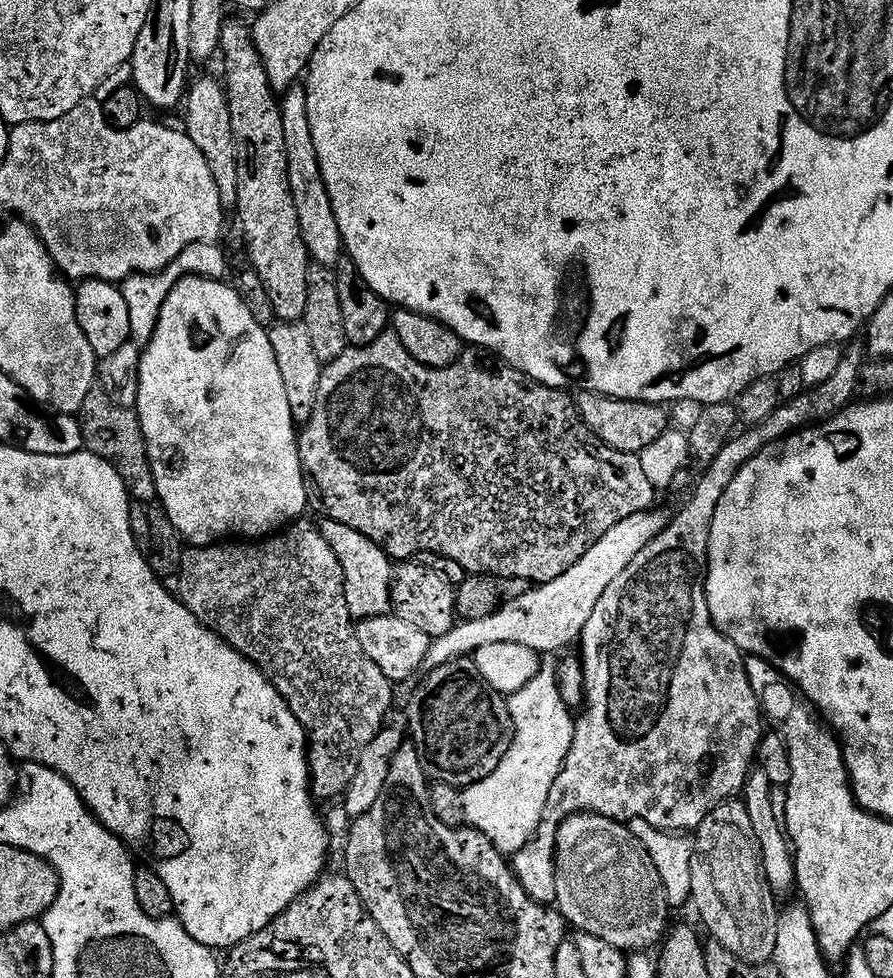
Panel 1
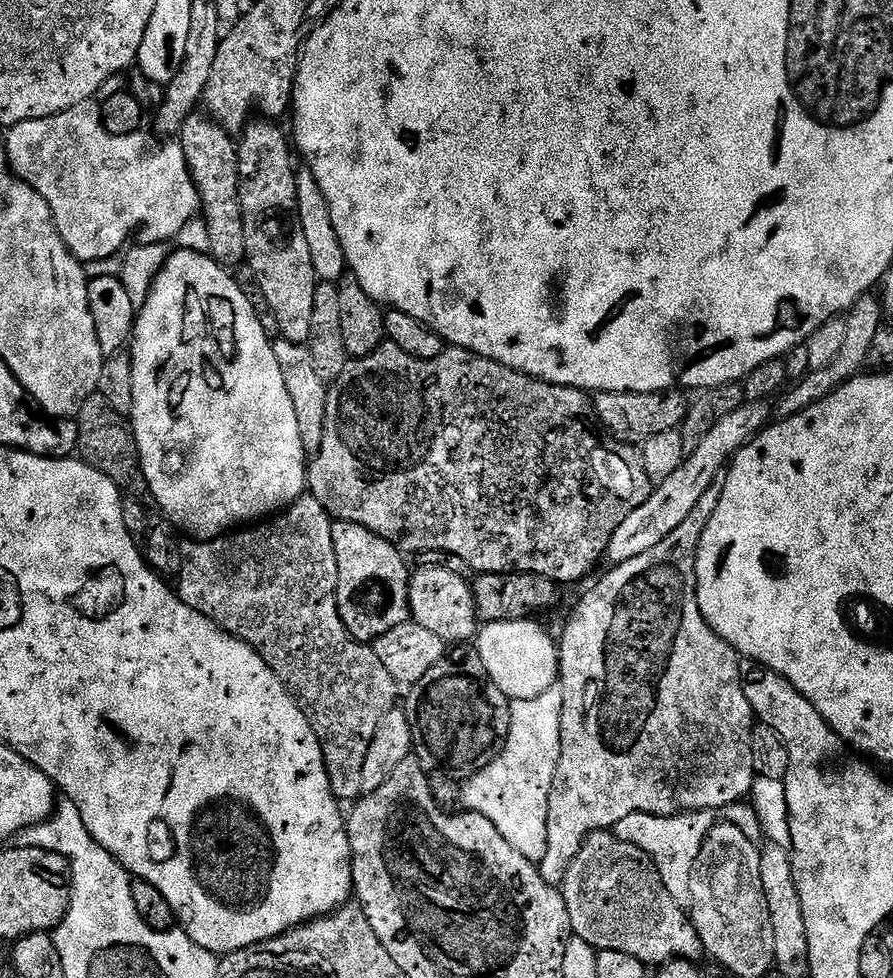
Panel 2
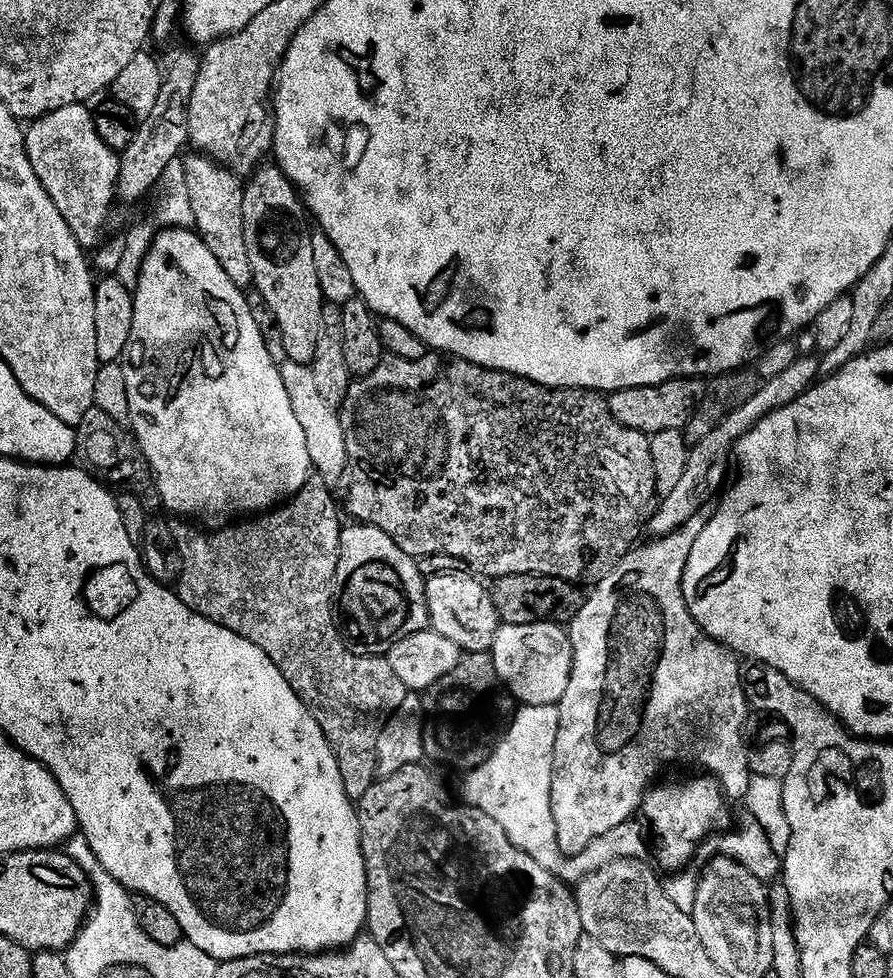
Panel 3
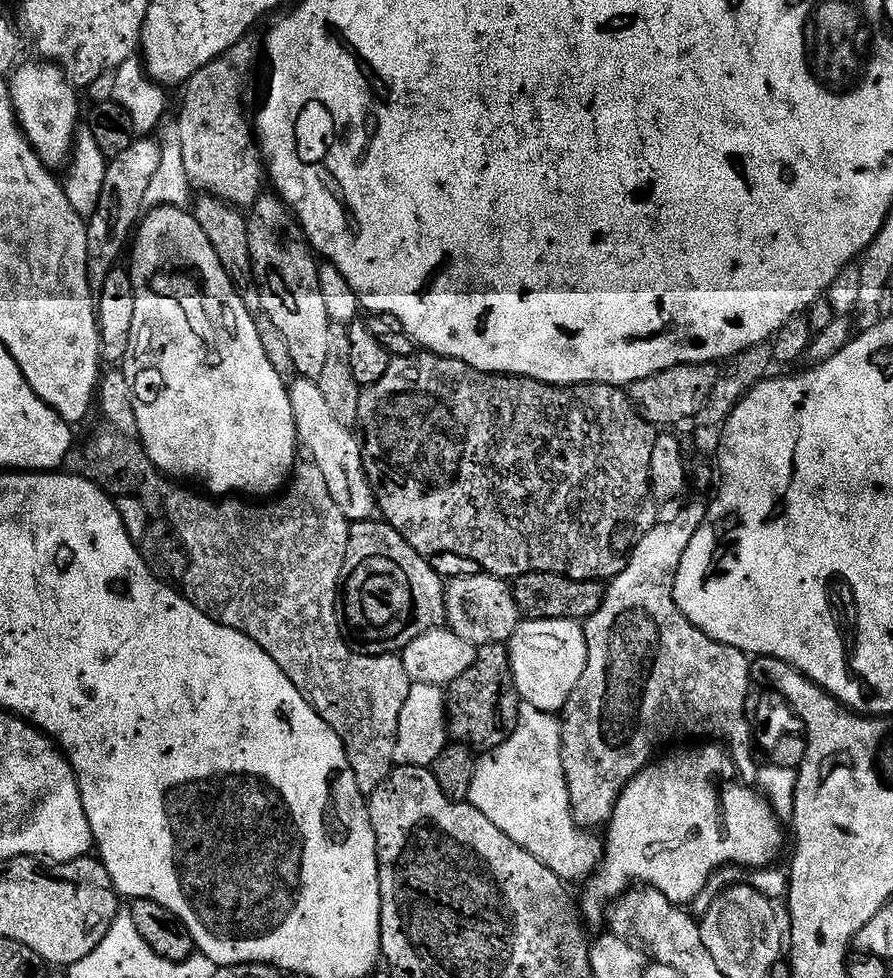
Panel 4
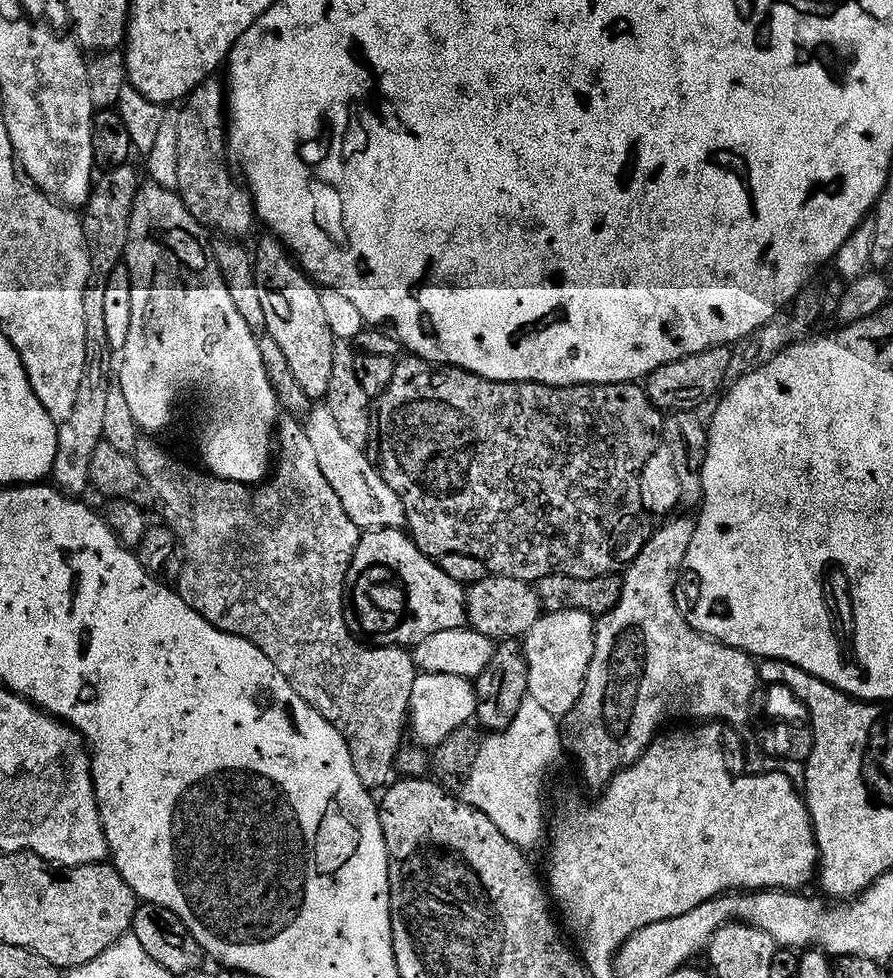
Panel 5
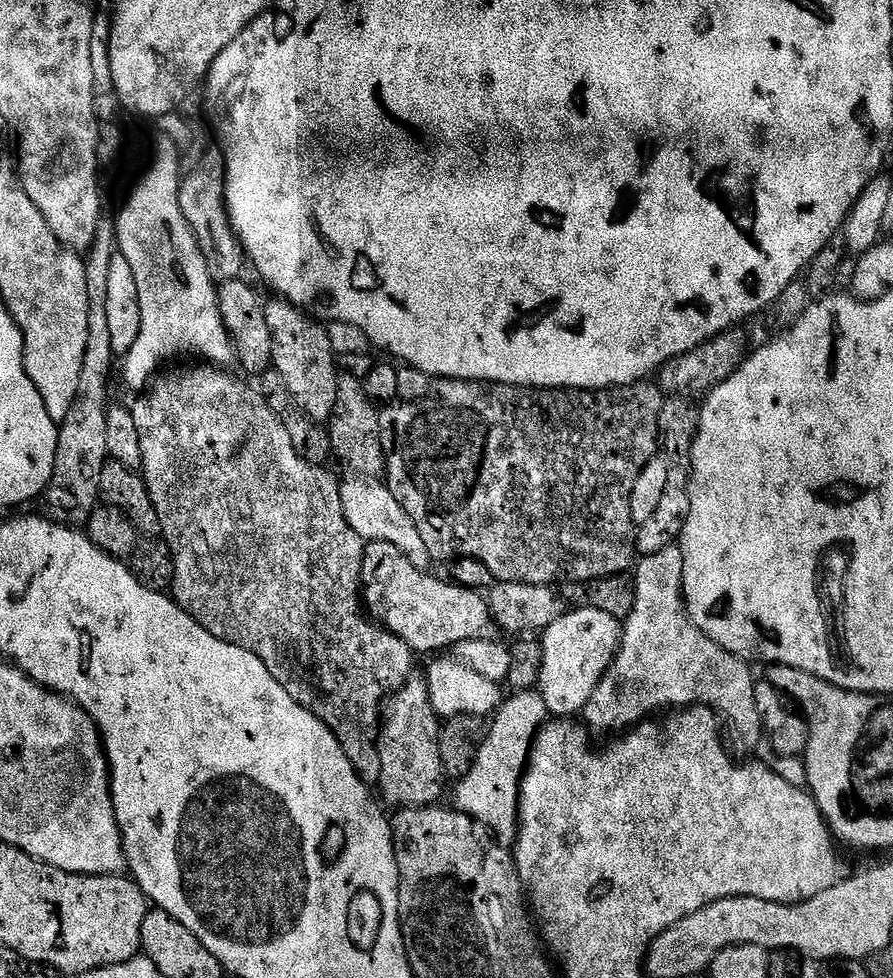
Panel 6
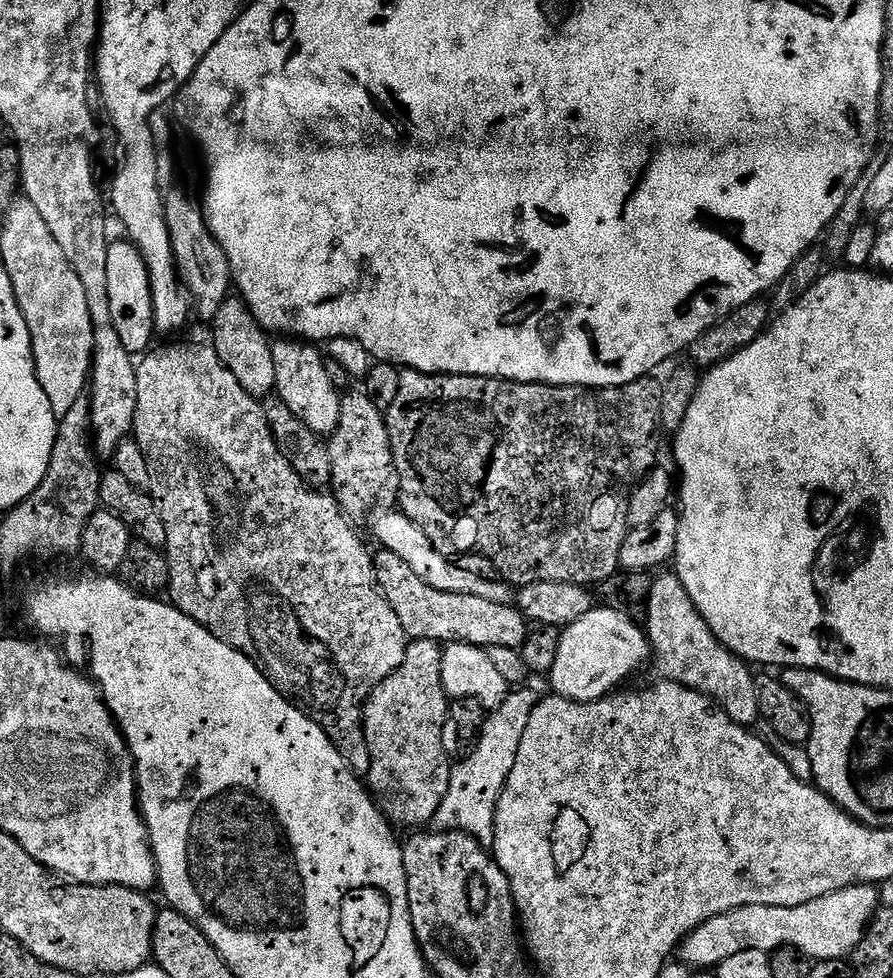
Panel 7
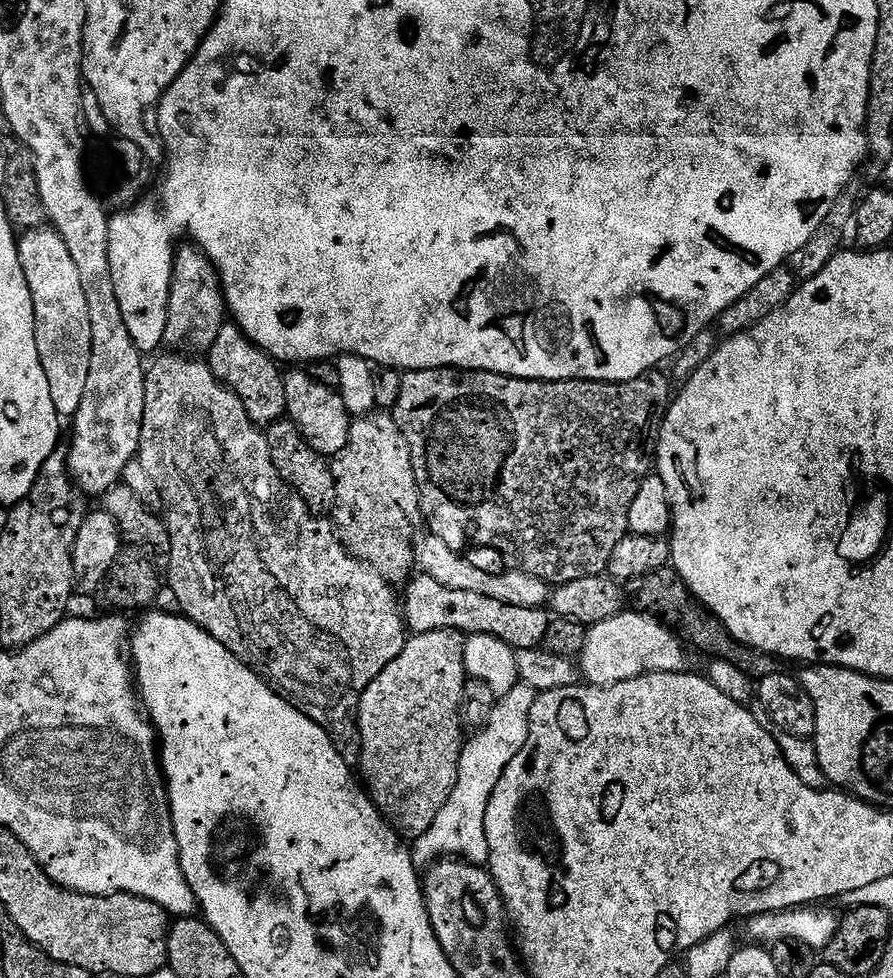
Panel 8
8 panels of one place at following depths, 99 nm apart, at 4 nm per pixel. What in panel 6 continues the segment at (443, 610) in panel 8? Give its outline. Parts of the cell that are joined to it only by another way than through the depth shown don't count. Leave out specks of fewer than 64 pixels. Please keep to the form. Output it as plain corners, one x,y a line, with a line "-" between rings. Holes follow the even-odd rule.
390,542
369,543
364,549
364,565
360,575
363,607
370,613
373,621
382,621
383,627
398,638
402,638
402,642
406,642
406,646
416,654
420,652
440,654
445,651
443,648
450,650
462,642
497,639
496,620
488,609
487,599
477,589
463,588
460,584
452,583
451,579
439,580
431,574
431,571
420,571
415,568
410,558

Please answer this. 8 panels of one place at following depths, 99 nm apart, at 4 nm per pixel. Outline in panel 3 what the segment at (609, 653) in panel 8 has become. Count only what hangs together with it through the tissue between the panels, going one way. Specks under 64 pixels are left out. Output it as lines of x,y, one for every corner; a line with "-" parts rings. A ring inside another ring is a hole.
501,623
492,643
490,655
500,675
500,683
521,705
559,705
572,673
572,643
568,641
568,633
561,625
518,626

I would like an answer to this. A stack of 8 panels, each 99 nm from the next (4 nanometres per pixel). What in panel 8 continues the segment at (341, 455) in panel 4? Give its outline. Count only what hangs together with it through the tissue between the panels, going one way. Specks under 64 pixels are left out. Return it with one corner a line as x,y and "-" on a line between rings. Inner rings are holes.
424,534
424,537
416,538
413,552
421,573
434,578
447,589
470,590
470,594
486,594
486,598
498,598
498,602
506,602
510,606
544,608
549,603
550,588
544,581
519,570
506,570
502,574
482,574
482,570
470,566
465,555
447,546
446,542
437,536

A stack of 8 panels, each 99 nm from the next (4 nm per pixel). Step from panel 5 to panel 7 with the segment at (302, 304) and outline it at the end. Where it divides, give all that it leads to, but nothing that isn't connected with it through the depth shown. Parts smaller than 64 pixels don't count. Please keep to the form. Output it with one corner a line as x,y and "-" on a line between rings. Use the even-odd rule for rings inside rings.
280,338
273,343
275,395
286,402
286,406
290,406
290,410
294,410
314,434
328,438
338,426
342,396
334,382
330,382
330,374
326,374
325,353
316,348
319,347
292,338

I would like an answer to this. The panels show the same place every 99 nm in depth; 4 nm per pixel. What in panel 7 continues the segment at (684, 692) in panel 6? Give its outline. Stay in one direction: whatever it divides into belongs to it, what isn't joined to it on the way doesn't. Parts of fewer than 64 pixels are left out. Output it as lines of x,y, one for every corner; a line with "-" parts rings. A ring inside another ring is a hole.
661,571
653,579
648,595
647,620
648,642
654,653
654,664
656,660
656,672
660,675
657,677
661,681
681,684
708,696
716,701
730,719
739,724
752,726
755,720
761,719
757,677
752,676
753,669
735,656
725,644
721,644
708,628
675,571

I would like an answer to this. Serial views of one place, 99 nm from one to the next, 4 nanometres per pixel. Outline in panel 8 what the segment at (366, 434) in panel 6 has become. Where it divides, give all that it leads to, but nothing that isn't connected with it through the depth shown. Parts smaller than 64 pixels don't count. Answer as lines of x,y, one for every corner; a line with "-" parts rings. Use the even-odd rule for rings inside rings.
373,410
367,416
355,417
350,426
350,438
346,446
340,455
331,461
331,465
336,483
336,502
332,506
330,516
341,544
347,548
350,555
370,565
389,584
403,585
413,575
416,564
414,544
410,538
408,541
407,532
411,530
412,519
417,519
420,510
420,488
416,485
412,451
402,430
396,425
395,415
384,410

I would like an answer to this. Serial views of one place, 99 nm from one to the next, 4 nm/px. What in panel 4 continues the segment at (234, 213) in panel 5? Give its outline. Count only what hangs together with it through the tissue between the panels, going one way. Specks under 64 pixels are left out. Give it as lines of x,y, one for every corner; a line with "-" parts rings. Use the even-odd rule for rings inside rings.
245,38
226,50
226,54
202,66
202,70
198,70
198,74
194,74
183,85
184,101
180,104
180,117
175,121
178,134
182,134
182,159
186,165
186,178
190,178
193,189
216,196
241,210
250,210
266,188
266,168
262,163
260,145
249,117
248,120
244,117
244,87
256,64
256,48
258,52
257,41
255,44
252,38

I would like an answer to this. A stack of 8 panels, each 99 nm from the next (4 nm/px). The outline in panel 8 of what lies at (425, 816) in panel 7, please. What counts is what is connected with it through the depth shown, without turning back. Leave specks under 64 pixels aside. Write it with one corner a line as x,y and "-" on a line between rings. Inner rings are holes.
450,630
415,633
405,643
402,654
366,686
356,711
356,724
360,727
358,772
360,768
363,787
388,825
408,842
415,842
434,826
434,818
446,806
458,778
460,751
466,743
460,721
462,690
466,683
464,642
461,633

